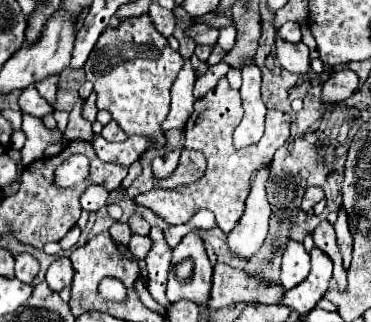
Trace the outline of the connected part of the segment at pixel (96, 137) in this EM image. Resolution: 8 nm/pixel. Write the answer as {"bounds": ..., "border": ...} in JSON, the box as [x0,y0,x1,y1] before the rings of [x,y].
{"bounds":[91,134,147,166],"border":[[[93,134],[91,144],[103,162],[115,162],[121,166],[131,166],[147,150],[147,140],[141,136],[131,136],[117,143],[107,142],[101,134]]]}

